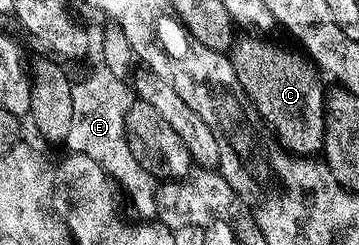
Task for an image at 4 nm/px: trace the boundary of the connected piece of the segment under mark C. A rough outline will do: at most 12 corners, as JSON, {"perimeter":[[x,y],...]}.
{"perimeter":[[231,49],[241,93],[297,158],[324,146],[326,95],[307,59]]}

